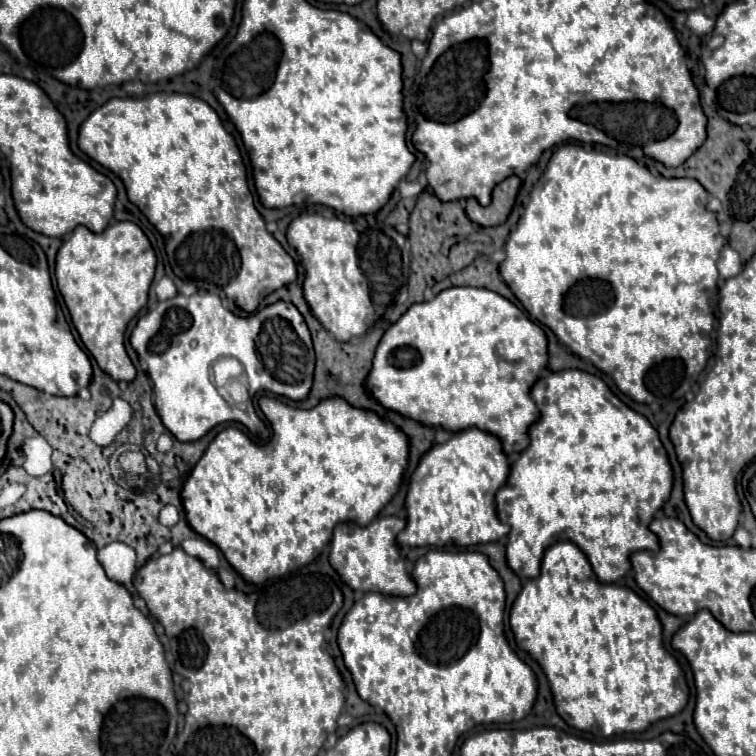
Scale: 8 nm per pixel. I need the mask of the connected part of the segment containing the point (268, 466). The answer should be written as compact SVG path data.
M264 395L262 397L262 411L264 411L264 415L270 415L270 425L274 429L274 437L266 445L256 445L246 435L228 435L228 429L224 429L210 443L210 447L206 449L202 459L196 463L196 467L192 469L188 481L184 483L184 489L182 489L184 511L186 511L190 527L196 533L200 533L202 537L206 537L208 541L212 541L214 545L218 545L218 549L224 553L228 563L248 583L256 583L256 585L264 583L272 577L280 577L284 573L290 573L292 569L298 569L302 565L308 565L310 561L314 561L320 555L320 551L324 549L324 545L332 539L332 531L338 523L356 521L358 525L368 525L372 519L376 519L380 509L396 495L396 491L402 483L404 471L408 469L408 449L410 449L410 439L402 429L398 429L390 421L382 421L374 411L356 409L354 405L348 405L348 401L340 401L340 397L328 397L328 401L320 401L312 409L298 409L298 407L290 407L278 399L274 401L274 397Z

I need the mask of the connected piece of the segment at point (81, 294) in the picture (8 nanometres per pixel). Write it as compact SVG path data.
M118 221L102 233L92 233L88 227L78 225L58 249L56 281L72 323L102 371L116 381L132 381L136 377L136 369L124 349L124 333L128 321L148 303L156 261L148 237L132 221Z

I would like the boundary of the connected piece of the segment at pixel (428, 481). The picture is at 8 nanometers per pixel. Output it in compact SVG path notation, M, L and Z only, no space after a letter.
M472 427L472 429L464 429L464 431L454 433L454 437L442 445L434 445L420 459L420 465L416 467L416 471L410 479L410 489L406 495L408 523L398 533L398 543L412 545L412 547L424 547L424 545L468 547L468 545L478 545L478 543L502 539L504 535L508 535L508 525L504 525L498 519L494 495L508 479L508 473L510 473L510 463L508 463L504 449L502 449L502 441L492 433L486 433L486 431Z

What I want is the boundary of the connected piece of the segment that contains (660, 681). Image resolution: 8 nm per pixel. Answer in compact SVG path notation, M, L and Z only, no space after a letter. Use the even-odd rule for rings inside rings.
M560 541L556 545L552 545L544 559L542 559L542 573L536 577L536 579L530 579L512 611L510 611L510 627L516 635L516 641L520 641L520 647L524 651L528 651L544 669L548 681L550 681L550 689L554 693L554 703L556 703L556 711L560 717L564 717L564 721L580 731L590 731L594 727L600 727L600 733L604 733L604 737L612 737L612 735L620 735L620 733L634 733L634 731L644 731L646 727L650 727L654 721L658 719L664 719L664 717L670 717L670 715L676 715L684 709L684 705L688 703L688 697L690 697L690 689L686 685L686 677L684 677L684 671L680 667L680 663L676 661L676 657L664 649L664 637L662 637L662 623L656 615L656 611L652 609L652 605L642 599L638 593L634 593L632 589L626 589L626 587L620 587L620 585L612 585L612 583L600 583L596 573L592 571L592 565L588 561L588 557L582 553L582 549L572 543L572 541Z

